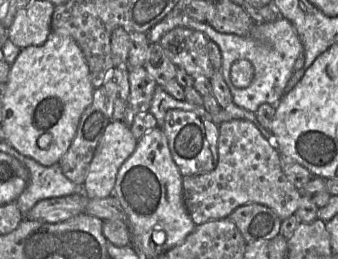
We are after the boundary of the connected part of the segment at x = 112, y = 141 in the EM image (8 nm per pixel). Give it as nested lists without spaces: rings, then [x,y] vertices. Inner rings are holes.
[[[110,121],[90,162],[83,192],[89,199],[114,195],[120,166],[134,152],[138,140],[123,121]]]

